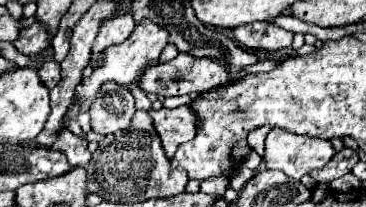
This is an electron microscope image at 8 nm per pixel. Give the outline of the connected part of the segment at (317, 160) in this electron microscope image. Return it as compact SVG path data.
M271 128L265 140L265 164L269 170L283 170L289 178L299 180L311 170L323 168L335 150L329 140L307 138L287 130Z

